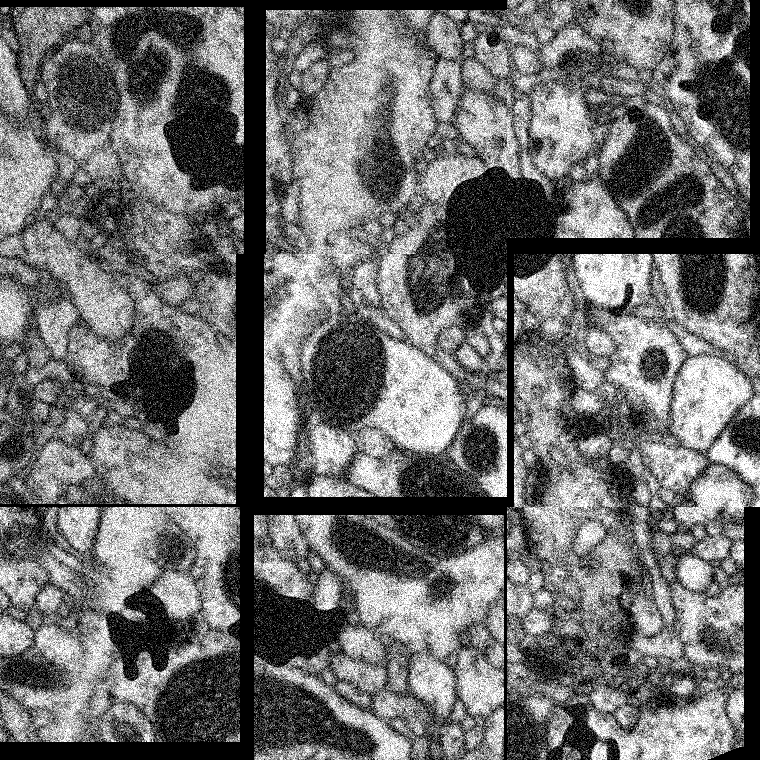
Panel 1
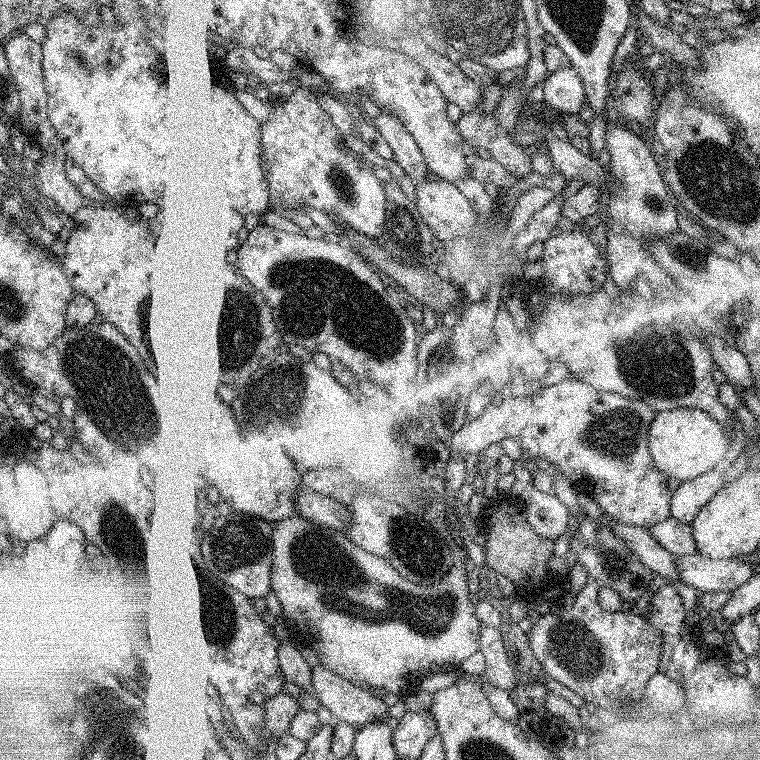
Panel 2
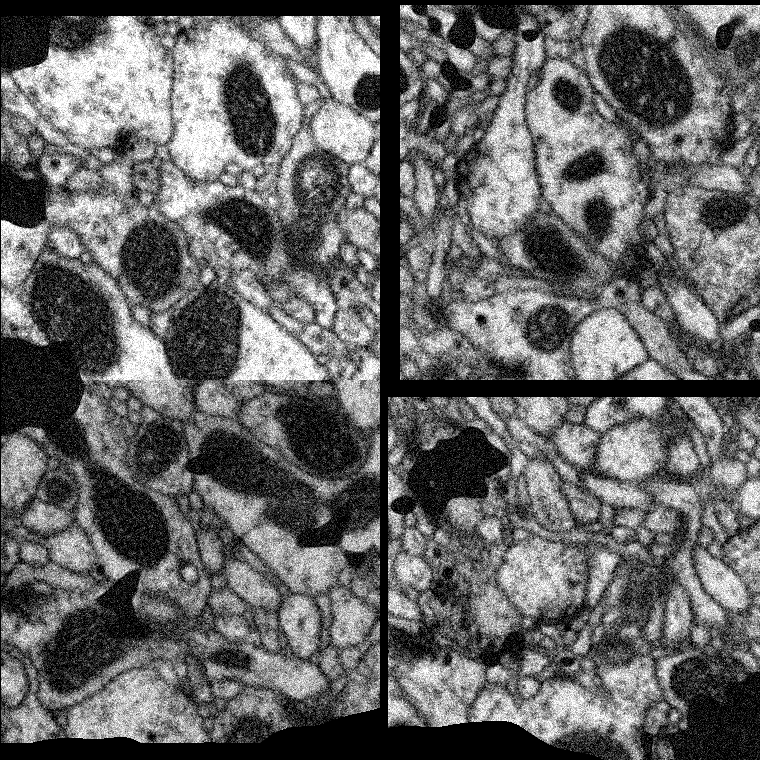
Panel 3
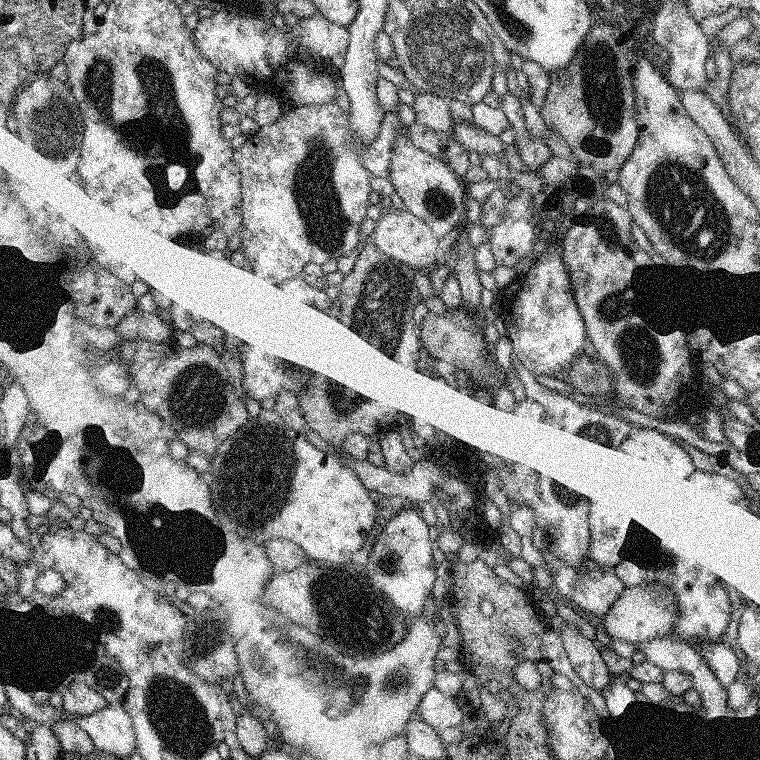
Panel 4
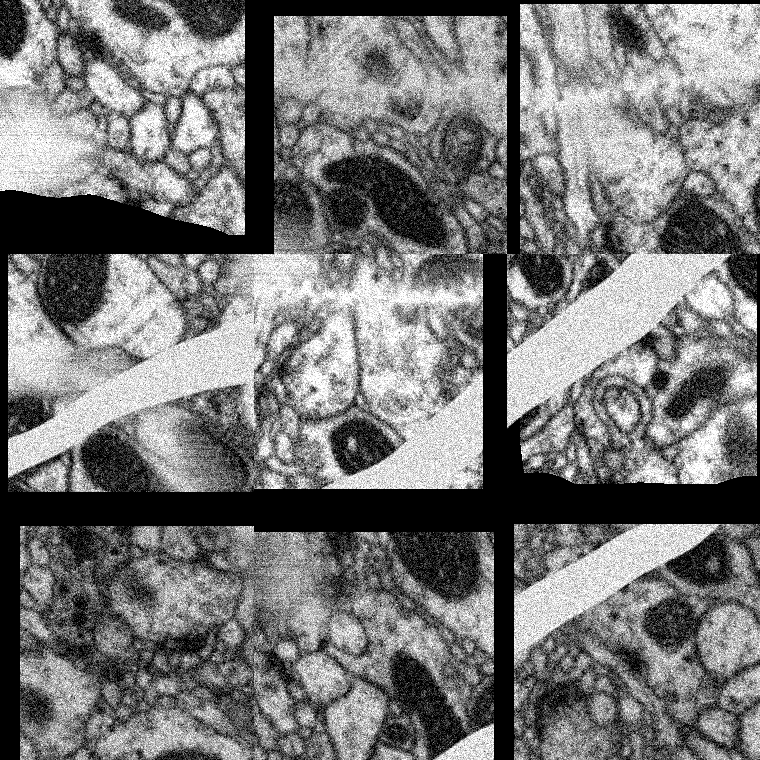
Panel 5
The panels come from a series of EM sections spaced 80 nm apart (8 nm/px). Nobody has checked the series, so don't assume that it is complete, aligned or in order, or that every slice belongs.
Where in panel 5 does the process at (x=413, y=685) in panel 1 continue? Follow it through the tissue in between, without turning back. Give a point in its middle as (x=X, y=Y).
(x=150, y=131)

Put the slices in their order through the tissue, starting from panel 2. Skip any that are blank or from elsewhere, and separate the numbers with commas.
2, 5, 3, 4, 1

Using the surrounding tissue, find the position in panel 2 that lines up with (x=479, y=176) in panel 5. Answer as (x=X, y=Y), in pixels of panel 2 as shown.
(x=426, y=279)

